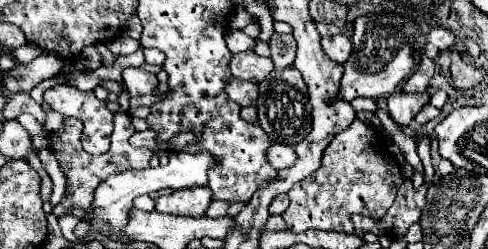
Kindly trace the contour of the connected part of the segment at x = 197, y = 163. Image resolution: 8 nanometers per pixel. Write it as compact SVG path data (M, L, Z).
M200 151L200 153L170 153L170 161L166 165L160 165L156 169L148 167L144 171L124 171L120 175L108 177L100 189L96 189L94 195L94 205L90 213L90 225L92 229L104 227L104 223L118 225L128 219L128 211L132 211L132 199L138 195L148 195L160 189L184 189L184 187L194 187L194 185L208 185L206 173L216 167L218 161L212 153Z

